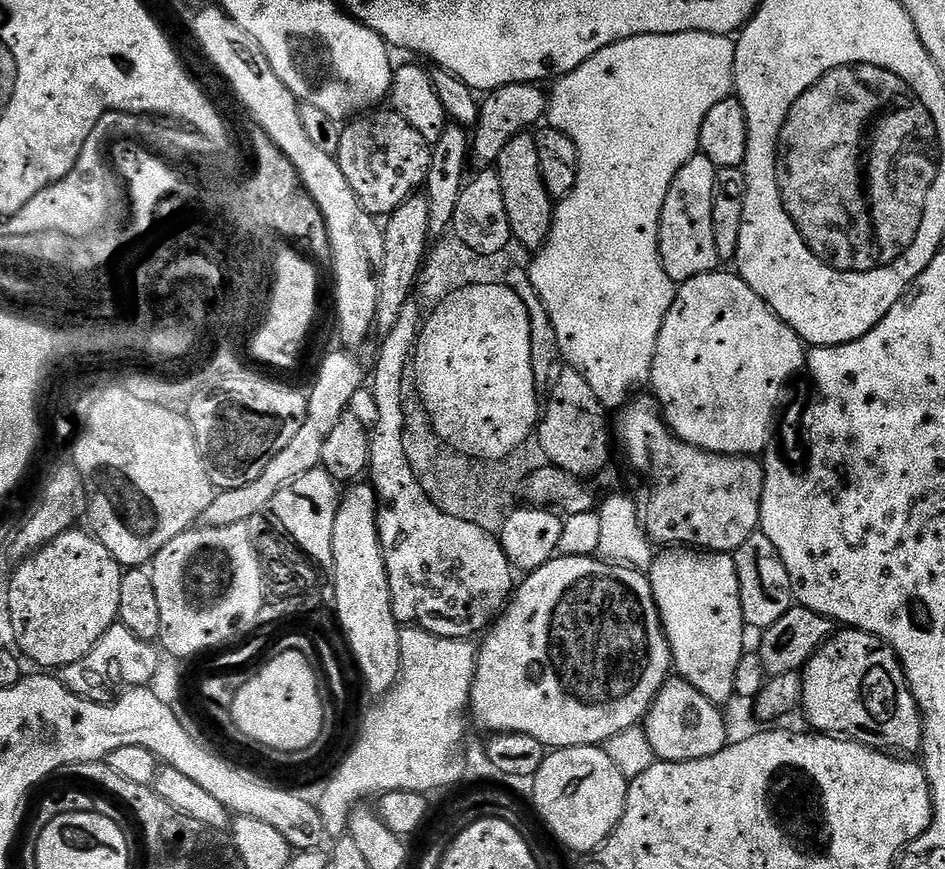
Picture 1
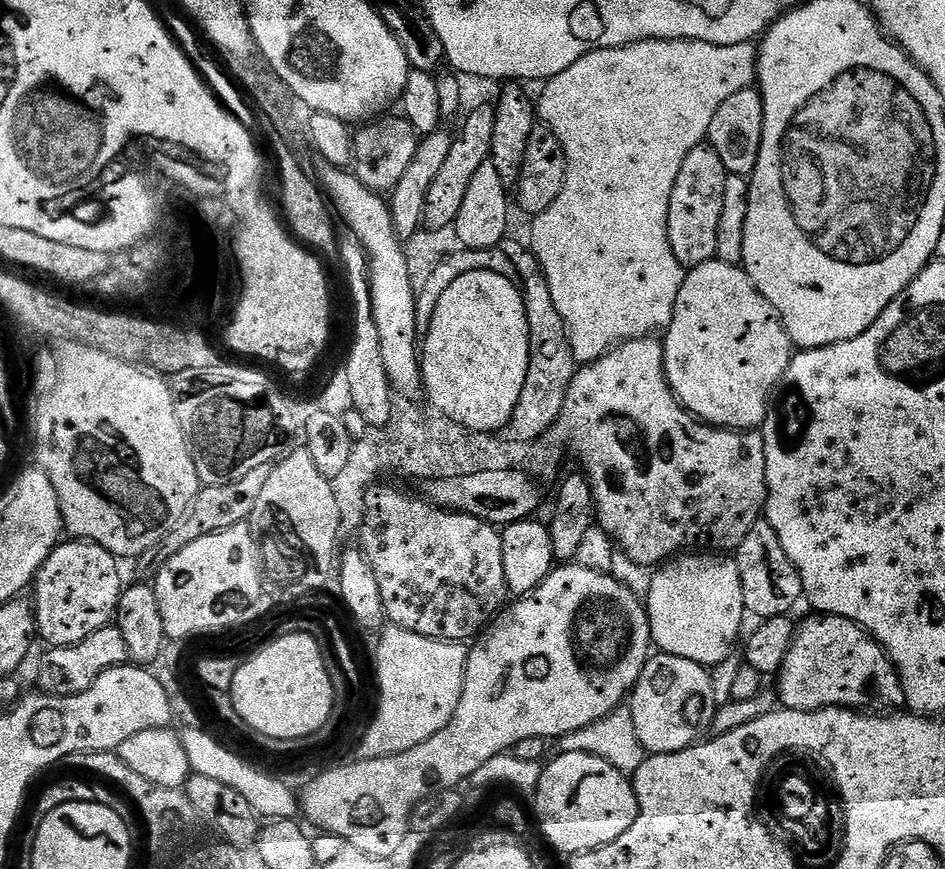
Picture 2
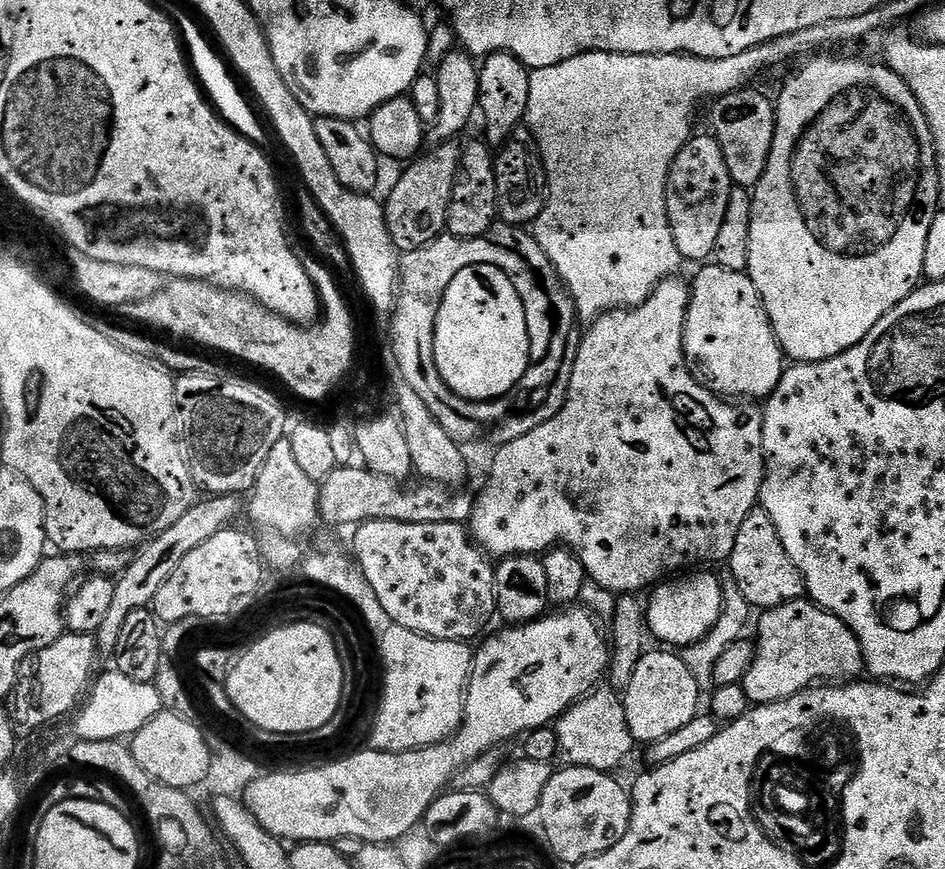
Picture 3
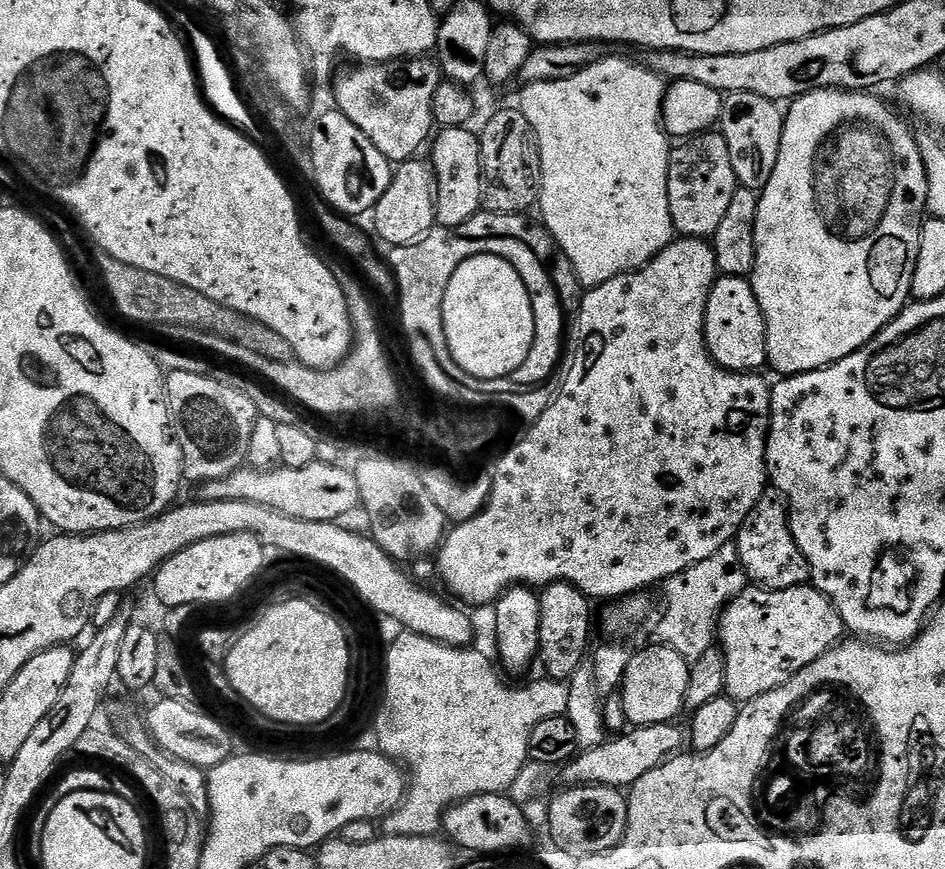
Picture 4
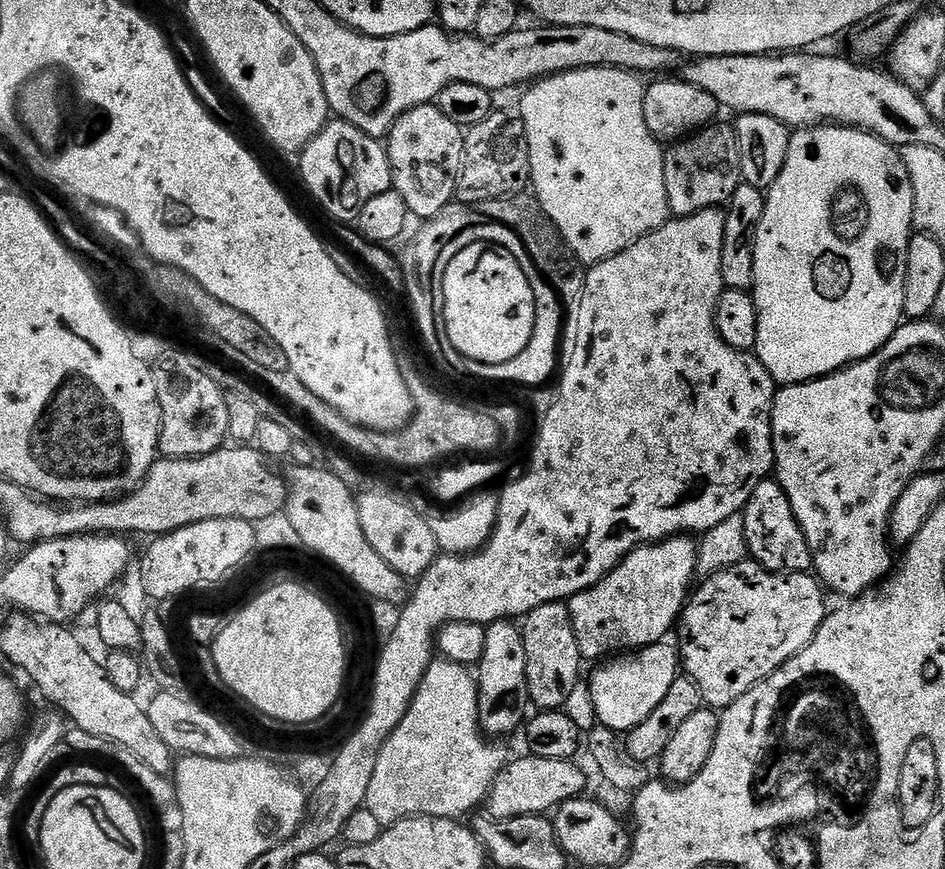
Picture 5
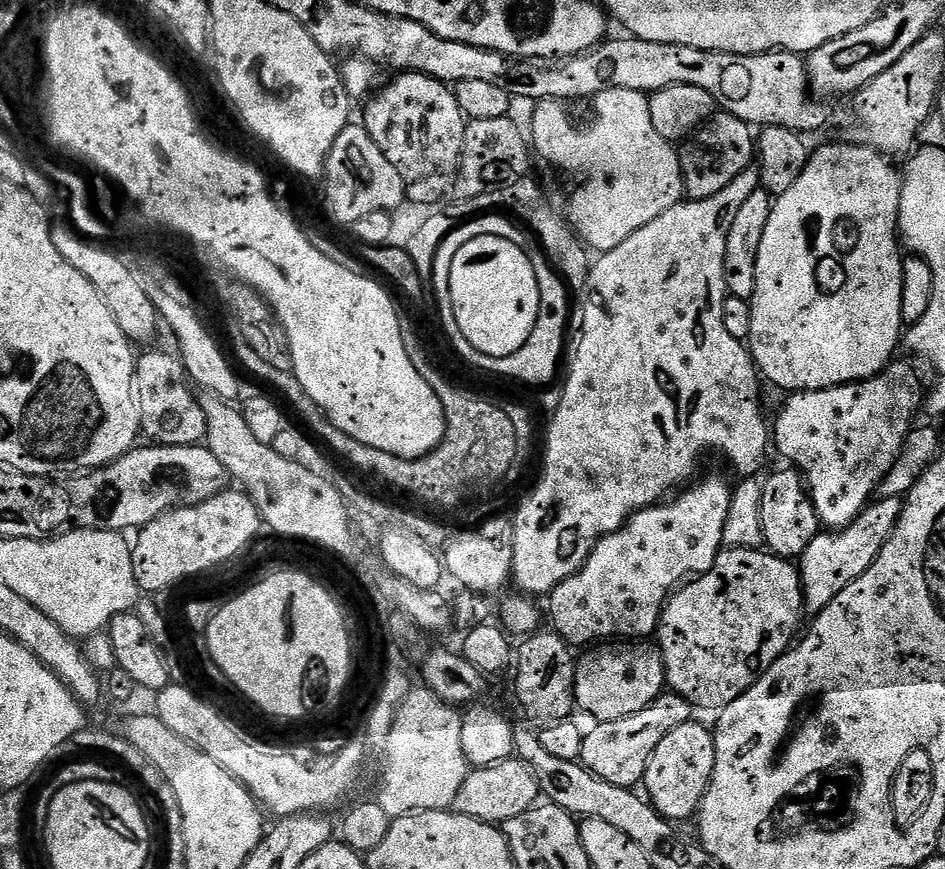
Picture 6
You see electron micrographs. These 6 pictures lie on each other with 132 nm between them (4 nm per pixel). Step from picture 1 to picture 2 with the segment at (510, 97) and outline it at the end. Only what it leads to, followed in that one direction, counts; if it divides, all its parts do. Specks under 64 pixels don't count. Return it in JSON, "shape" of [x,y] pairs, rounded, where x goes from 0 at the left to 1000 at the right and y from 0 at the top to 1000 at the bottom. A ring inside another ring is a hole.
{"shape":[[[524,123],[504,124],[495,135],[492,132],[491,148],[478,163],[478,171],[468,186],[468,196],[463,196],[463,205],[459,205],[459,214],[455,214],[455,223],[451,223],[448,261],[452,266],[477,262],[483,257],[485,242],[489,242],[489,228],[493,228],[493,219],[497,219],[497,205],[506,200],[506,191],[517,188],[523,159]]]}

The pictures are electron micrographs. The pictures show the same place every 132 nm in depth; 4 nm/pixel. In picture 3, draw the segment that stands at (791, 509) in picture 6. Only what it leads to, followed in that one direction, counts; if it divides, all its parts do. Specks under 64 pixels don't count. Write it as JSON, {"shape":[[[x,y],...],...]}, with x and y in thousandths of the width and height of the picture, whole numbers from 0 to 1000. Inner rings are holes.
{"shape":[[[806,582],[798,583],[794,591],[789,591],[789,601],[785,601],[785,610],[781,610],[781,619],[777,624],[774,649],[772,661],[781,679],[785,679],[785,688],[789,688],[797,701],[821,700],[852,685],[849,661],[844,651],[836,647],[836,638],[832,638],[832,628],[828,628],[828,619],[823,619],[823,610],[819,610],[819,601]]]}

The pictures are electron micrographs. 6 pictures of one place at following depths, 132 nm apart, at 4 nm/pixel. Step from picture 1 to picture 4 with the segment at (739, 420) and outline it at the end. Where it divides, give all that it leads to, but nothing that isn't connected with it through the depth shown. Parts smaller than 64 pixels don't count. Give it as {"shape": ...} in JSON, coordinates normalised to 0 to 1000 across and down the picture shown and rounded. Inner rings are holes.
{"shape":[[[763,316],[751,334],[745,362],[745,392],[754,417],[763,419],[771,428],[799,429],[804,422],[813,419],[813,395],[811,394],[811,371],[806,357],[802,352],[802,343],[798,338],[795,326],[785,318]]]}

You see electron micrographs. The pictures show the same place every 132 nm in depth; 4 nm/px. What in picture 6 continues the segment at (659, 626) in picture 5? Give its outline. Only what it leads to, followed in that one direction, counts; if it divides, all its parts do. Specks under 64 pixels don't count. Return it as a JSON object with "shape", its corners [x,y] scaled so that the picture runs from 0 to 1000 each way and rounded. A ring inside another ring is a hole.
{"shape":[[[749,548],[746,552],[740,552],[711,573],[716,575],[708,574],[672,589],[652,612],[638,617],[614,652],[614,657],[594,669],[584,680],[583,722],[601,742],[626,743],[649,734],[689,733],[698,720],[698,705],[703,703],[708,686],[729,665],[739,664],[753,655],[766,626],[768,591],[772,589],[777,562],[762,548]]]}

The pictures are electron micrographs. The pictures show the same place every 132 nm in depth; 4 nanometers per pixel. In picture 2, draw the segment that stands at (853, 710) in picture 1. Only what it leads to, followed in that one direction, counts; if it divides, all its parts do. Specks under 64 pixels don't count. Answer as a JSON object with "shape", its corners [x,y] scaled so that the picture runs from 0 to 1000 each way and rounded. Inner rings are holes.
{"shape":[[[859,707],[856,713],[851,713],[848,718],[846,715],[844,722],[838,728],[838,742],[830,754],[823,781],[824,809],[831,815],[846,819],[865,819],[867,815],[901,815],[935,822],[941,817],[951,816],[948,814],[957,810],[952,778],[939,750],[914,724],[890,709]]]}

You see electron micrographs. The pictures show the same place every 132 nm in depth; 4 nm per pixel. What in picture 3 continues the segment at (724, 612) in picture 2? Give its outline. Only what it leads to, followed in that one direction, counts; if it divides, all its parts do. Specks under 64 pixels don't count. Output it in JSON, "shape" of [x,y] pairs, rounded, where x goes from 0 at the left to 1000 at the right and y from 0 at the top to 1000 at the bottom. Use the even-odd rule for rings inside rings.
{"shape":[[[749,656],[730,658],[696,672],[684,693],[683,715],[687,728],[713,746],[725,746],[754,723],[765,700],[765,671]]]}

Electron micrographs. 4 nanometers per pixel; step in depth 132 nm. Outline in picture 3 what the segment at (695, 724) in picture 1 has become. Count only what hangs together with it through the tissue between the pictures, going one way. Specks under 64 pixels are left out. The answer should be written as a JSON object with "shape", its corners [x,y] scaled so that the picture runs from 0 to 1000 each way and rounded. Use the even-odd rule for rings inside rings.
{"shape":[[[683,749],[675,766],[671,766],[671,780],[667,780],[667,789],[658,797],[667,845],[670,853],[677,855],[678,852],[678,857],[681,858],[726,835],[730,826],[738,824],[740,815],[737,814],[740,812],[743,800],[741,786],[734,780],[734,776],[730,776],[723,758],[714,749],[690,749]]]}

